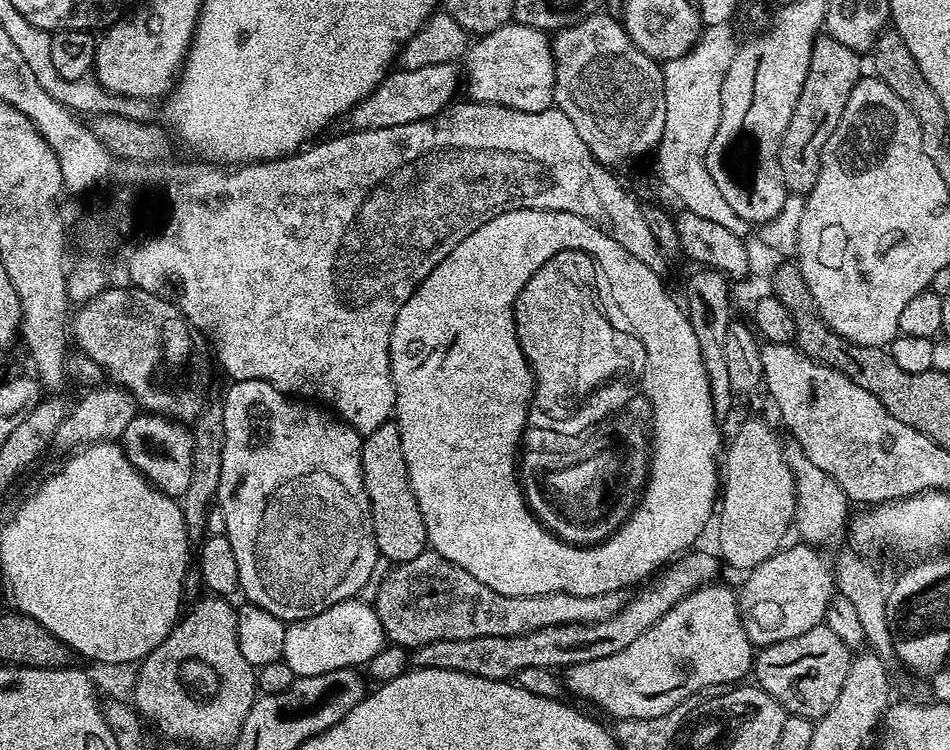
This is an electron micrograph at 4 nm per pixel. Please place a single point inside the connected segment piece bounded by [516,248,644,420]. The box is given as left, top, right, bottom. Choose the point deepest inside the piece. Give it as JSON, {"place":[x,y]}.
{"place":[574,349]}

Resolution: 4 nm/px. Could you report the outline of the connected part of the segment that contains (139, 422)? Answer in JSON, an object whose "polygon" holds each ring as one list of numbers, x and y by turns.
{"polygon":[[137,414,126,426,122,437,126,458,146,477,159,492,173,498,183,497,190,486,190,462,192,461,192,437,183,423,166,416]]}

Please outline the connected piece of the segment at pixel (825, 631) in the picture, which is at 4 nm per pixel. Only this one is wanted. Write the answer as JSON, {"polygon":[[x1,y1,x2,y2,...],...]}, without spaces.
{"polygon":[[825,626,811,628,806,630,806,634,798,634,798,638,763,645,754,656,755,683,774,697,785,712,793,716,819,718,834,706,842,682,846,682,852,657,853,653,833,630]]}

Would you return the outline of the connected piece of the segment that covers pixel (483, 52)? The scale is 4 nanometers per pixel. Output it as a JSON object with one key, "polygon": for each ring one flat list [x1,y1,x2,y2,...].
{"polygon":[[509,22,498,31,487,32,469,47,466,53,466,92,473,101,481,104,501,104,527,112,541,112,553,107,556,58,551,47,528,48,527,31,521,25]]}

